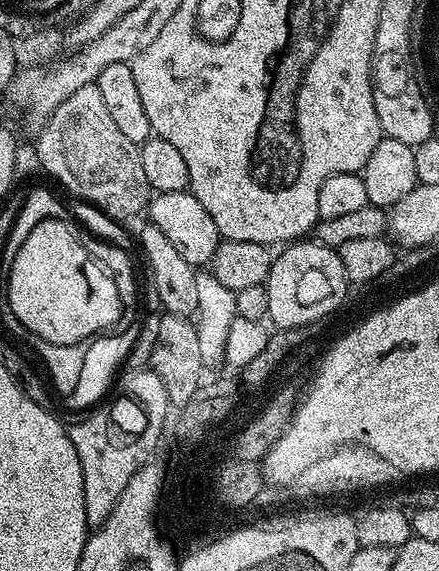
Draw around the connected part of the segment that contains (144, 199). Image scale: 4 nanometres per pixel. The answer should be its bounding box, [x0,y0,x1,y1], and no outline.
[38,83,152,222]

